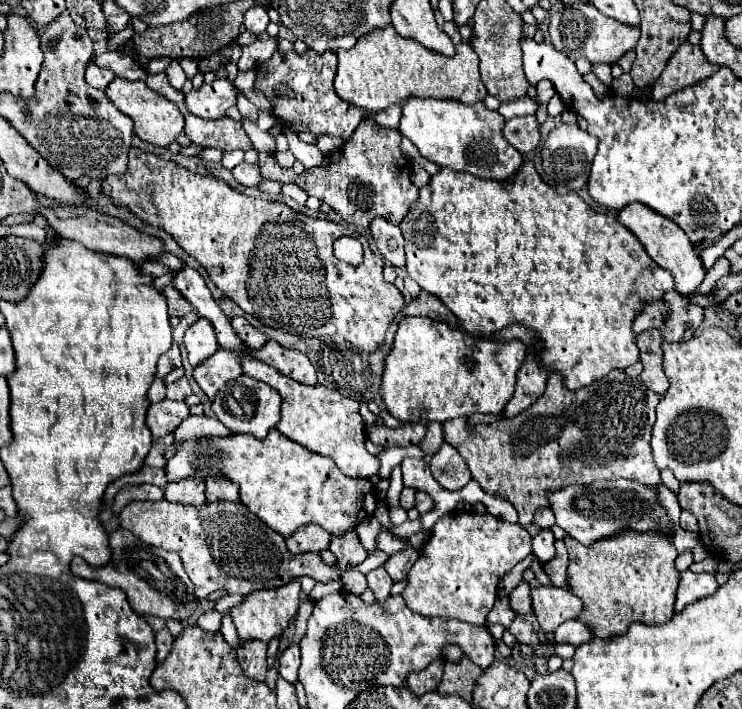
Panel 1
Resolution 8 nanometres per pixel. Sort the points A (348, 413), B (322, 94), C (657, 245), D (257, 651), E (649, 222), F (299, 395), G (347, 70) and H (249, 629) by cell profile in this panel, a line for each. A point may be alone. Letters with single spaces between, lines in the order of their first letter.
A F
B
C E
D
G
H

